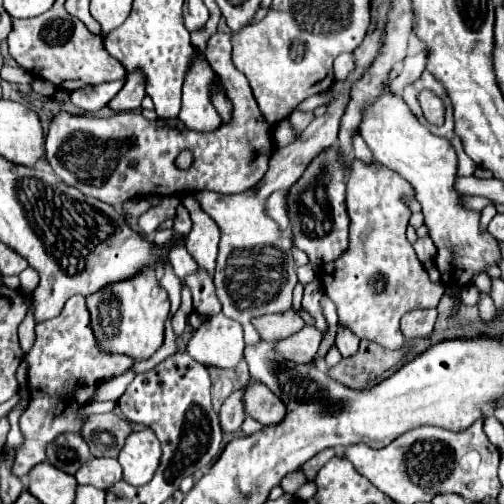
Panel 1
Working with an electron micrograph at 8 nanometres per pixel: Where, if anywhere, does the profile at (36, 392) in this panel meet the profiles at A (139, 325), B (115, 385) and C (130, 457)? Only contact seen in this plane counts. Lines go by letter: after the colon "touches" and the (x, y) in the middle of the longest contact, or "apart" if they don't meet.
A: touches (95, 339)
B: touches (94, 390)
C: apart

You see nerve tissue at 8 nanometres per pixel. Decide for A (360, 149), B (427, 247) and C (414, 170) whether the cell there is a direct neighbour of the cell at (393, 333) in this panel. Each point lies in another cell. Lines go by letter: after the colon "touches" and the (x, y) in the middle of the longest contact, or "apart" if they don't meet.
A: touches (363, 160)
B: touches (416, 255)
C: touches (398, 174)

